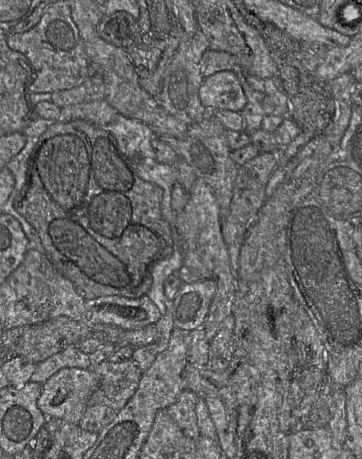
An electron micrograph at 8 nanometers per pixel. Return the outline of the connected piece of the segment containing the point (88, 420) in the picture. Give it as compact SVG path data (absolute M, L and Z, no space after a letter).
M132 359L118 363L106 360L99 364L91 364L90 371L100 376L100 385L90 396L78 426L83 430L99 433L116 418L118 413L134 395L143 371Z

